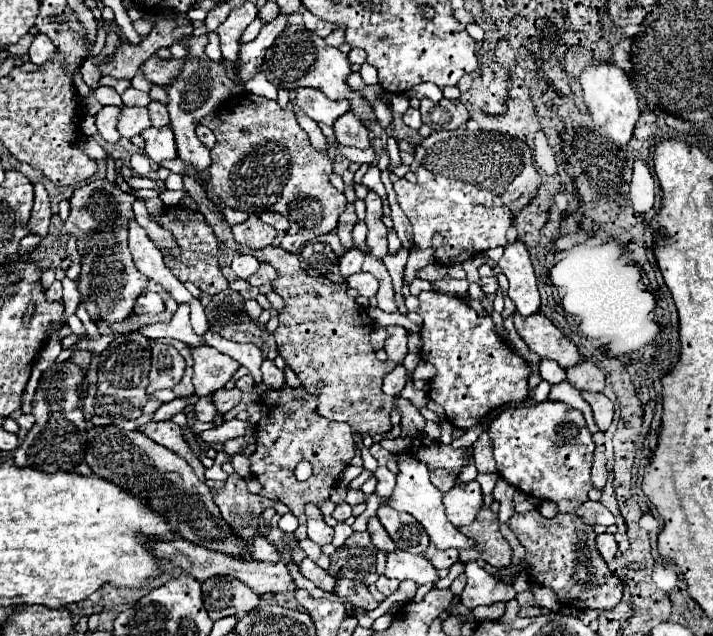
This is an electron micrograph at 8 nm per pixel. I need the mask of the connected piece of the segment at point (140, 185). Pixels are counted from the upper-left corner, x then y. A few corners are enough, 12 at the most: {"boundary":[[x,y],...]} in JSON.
{"boundary":[[144,177],[125,178],[134,190],[153,189],[161,194],[157,182]]}

